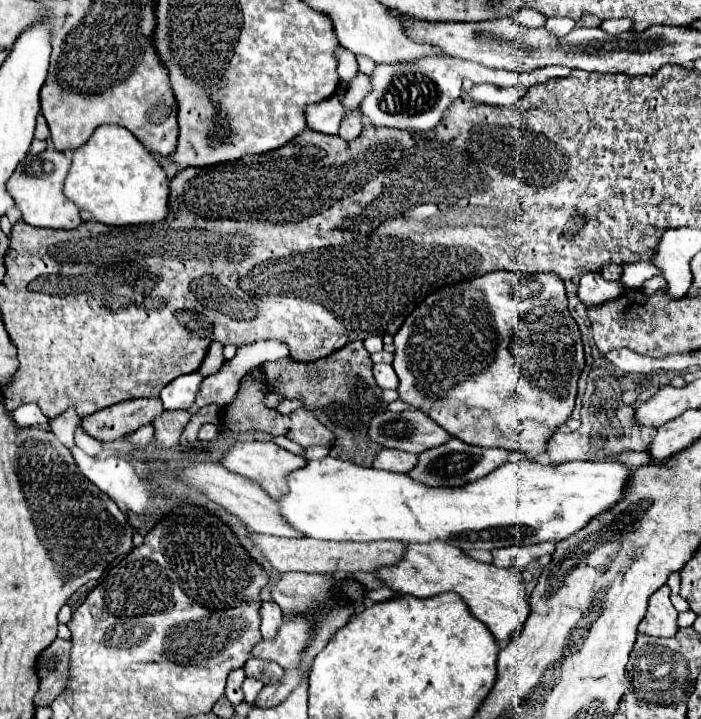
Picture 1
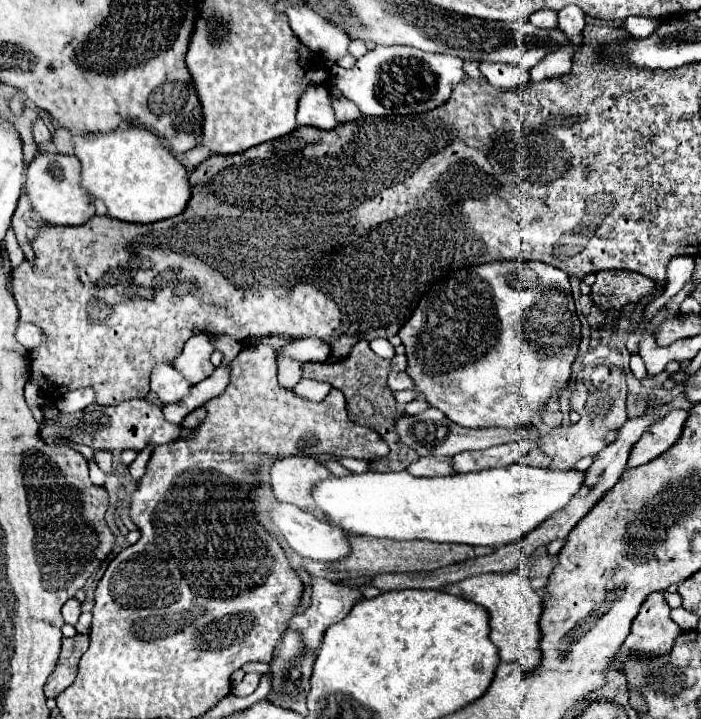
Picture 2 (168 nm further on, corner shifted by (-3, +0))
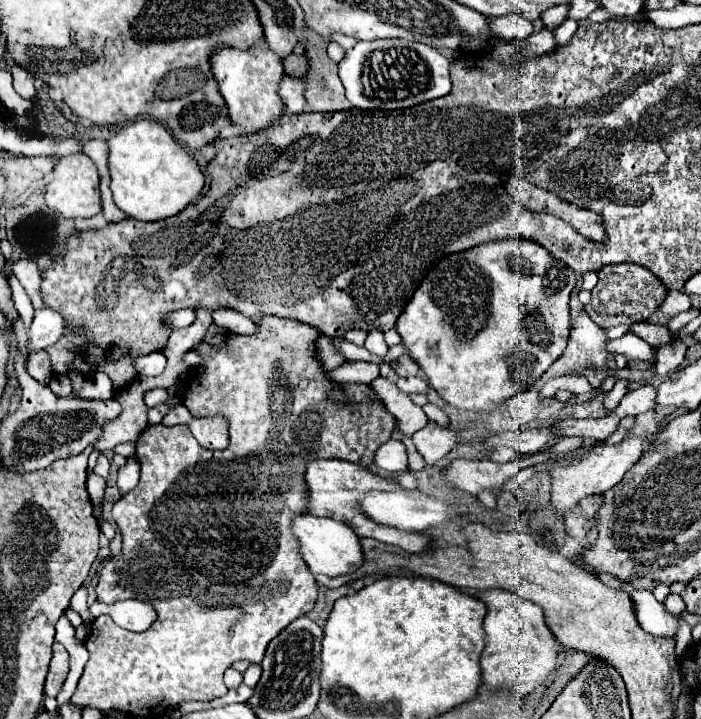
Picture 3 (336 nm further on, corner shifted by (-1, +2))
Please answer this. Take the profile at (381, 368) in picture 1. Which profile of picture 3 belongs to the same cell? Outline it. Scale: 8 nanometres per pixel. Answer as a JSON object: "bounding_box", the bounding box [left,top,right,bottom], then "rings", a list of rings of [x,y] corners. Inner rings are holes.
{"bounding_box":[397,377,427,393],"rings":[[[399,377],[397,379],[397,387],[403,393],[427,393],[427,381],[423,377]]]}

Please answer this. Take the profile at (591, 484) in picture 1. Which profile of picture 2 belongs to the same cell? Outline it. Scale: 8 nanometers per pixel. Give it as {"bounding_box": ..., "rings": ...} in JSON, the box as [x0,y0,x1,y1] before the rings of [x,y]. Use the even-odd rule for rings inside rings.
{"bounding_box":[313,463,585,545],"rings":[[[523,463],[485,469],[469,475],[451,477],[413,477],[407,471],[399,473],[361,473],[349,477],[323,479],[313,487],[313,499],[325,511],[329,521],[353,535],[389,537],[389,539],[429,539],[435,543],[465,543],[465,545],[509,545],[531,533],[543,519],[567,507],[571,497],[581,489],[585,473],[537,469]]]}

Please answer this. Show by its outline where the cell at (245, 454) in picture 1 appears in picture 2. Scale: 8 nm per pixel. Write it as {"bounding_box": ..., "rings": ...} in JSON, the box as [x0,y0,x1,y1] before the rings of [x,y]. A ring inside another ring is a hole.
{"bounding_box":[271,457,333,519],"rings":[[[287,457],[271,467],[271,489],[279,501],[293,503],[311,511],[319,519],[325,519],[325,513],[313,505],[313,497],[309,493],[315,481],[325,477],[333,477],[333,473],[323,465],[323,461],[313,457]]]}

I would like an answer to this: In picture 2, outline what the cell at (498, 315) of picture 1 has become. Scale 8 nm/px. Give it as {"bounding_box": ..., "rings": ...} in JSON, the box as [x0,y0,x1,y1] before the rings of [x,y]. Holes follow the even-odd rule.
{"bounding_box":[397,261,581,429],"rings":[[[491,261],[485,265],[459,269],[459,271],[451,273],[449,277],[437,281],[429,289],[429,293],[425,293],[425,297],[419,301],[411,319],[399,329],[397,335],[401,337],[401,341],[407,349],[405,351],[407,373],[413,377],[415,389],[427,399],[427,403],[431,407],[437,407],[439,411],[443,411],[453,423],[457,423],[457,425],[465,423],[465,427],[471,427],[471,429],[481,429],[481,427],[515,429],[515,427],[529,427],[533,417],[541,415],[541,411],[551,401],[551,397],[557,395],[563,387],[567,387],[571,365],[575,361],[577,345],[581,339],[581,323],[575,313],[575,303],[571,297],[571,285],[569,285],[567,273],[563,273],[561,269],[557,269],[553,265],[545,265],[541,261]]]}

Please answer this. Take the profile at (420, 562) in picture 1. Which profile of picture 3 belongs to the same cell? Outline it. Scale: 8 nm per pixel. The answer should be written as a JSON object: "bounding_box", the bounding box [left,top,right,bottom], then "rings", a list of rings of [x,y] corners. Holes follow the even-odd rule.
{"bounding_box":[477,589,557,699],"rings":[[[485,589],[477,599],[487,605],[485,617],[485,649],[481,653],[483,683],[487,689],[513,689],[519,699],[535,693],[557,667],[557,641],[545,623],[543,609],[535,603],[523,601],[513,591]]]}

